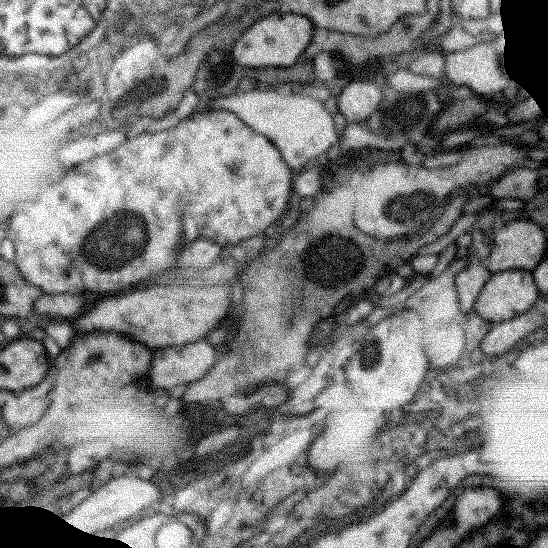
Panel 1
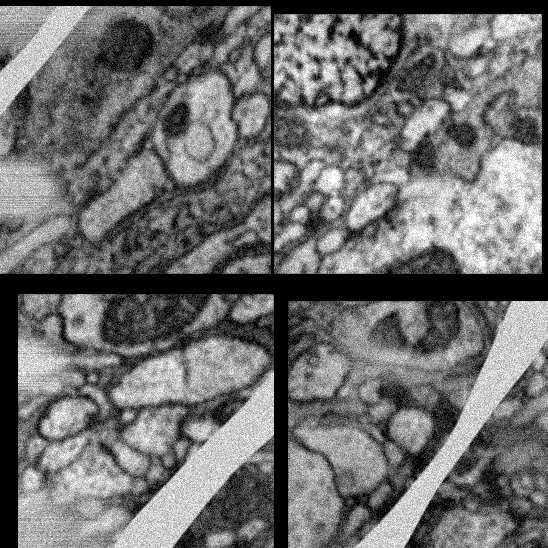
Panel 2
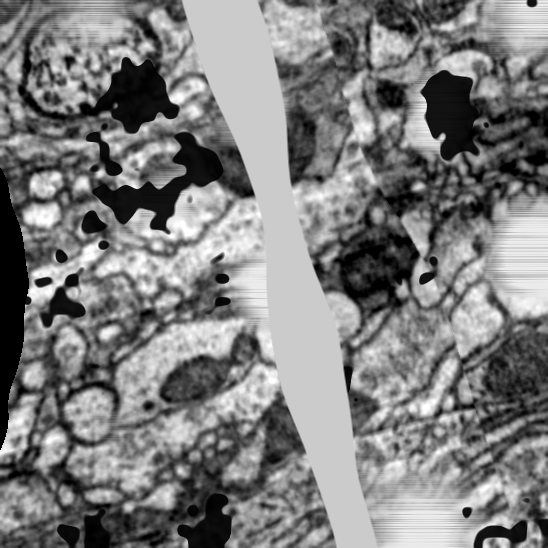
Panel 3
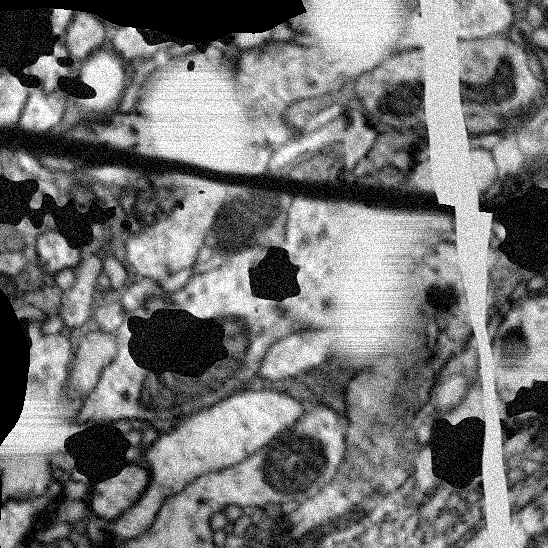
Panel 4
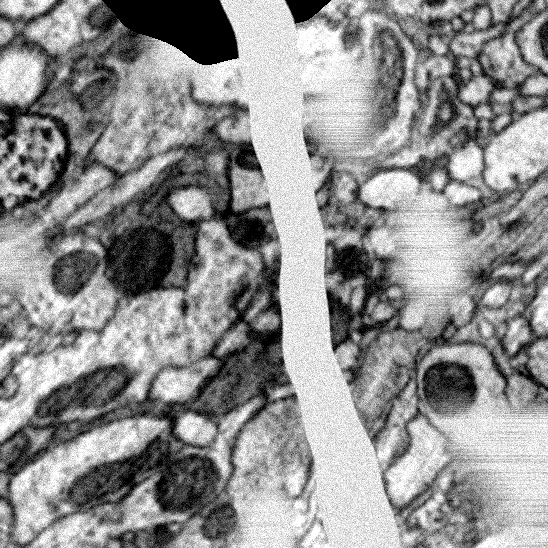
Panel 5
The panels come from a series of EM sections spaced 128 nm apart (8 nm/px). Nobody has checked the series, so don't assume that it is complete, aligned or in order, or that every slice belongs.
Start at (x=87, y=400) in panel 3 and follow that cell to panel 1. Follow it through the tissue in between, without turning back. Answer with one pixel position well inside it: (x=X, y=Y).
(x=23, y=365)

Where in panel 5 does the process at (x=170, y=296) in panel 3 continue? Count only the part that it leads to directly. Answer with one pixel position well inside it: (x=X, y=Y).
(x=39, y=440)

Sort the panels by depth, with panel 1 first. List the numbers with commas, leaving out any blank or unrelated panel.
1, 2, 4, 5, 3

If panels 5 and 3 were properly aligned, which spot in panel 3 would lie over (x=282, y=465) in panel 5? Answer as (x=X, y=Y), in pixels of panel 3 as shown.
(x=413, y=362)

